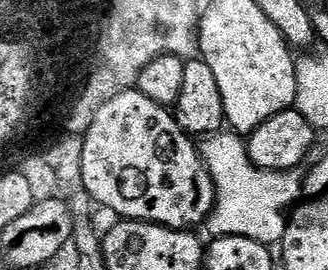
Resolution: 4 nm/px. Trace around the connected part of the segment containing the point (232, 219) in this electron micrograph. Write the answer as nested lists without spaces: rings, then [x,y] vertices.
[[[226,134],[207,135],[200,143],[202,161],[210,172],[216,196],[214,210],[208,220],[211,236],[235,235],[267,245],[281,244],[288,212],[299,202],[298,193],[300,195],[304,187],[303,172],[298,169],[262,171],[250,160],[245,142],[237,134]]]

